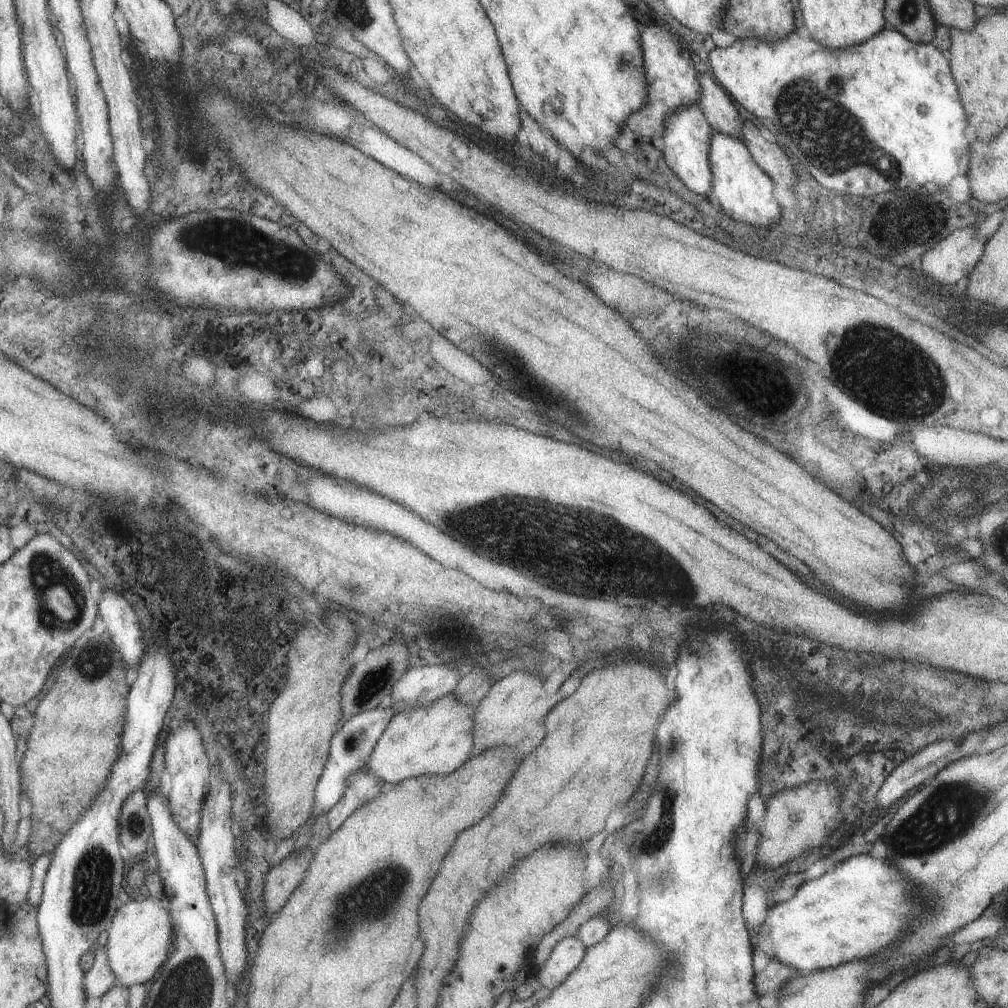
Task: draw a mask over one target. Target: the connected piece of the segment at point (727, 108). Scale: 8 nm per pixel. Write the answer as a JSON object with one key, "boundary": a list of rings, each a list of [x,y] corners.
{"boundary":[[[706,73],[698,74],[698,83],[700,90],[696,105],[709,126],[718,133],[735,137],[742,142],[741,125],[744,120],[735,108],[735,104],[731,102],[732,98],[729,98],[729,95],[723,92]]]}

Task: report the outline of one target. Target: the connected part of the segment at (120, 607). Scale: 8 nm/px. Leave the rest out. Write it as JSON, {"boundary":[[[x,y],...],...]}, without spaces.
{"boundary":[[[107,588],[107,592],[97,598],[100,618],[105,622],[106,630],[112,634],[112,640],[121,651],[128,667],[132,669],[130,672],[134,674],[147,648],[145,638],[141,638],[143,628],[139,624],[137,612],[129,604],[129,600],[113,588]]]}

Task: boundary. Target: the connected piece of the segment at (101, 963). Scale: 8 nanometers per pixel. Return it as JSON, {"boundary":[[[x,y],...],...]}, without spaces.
{"boundary":[[[107,944],[95,948],[95,953],[93,968],[86,973],[86,991],[89,998],[102,998],[119,982],[109,962]]]}

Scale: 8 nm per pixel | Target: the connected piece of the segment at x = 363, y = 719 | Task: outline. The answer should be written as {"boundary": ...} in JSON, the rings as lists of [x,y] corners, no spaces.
{"boundary":[[[381,705],[368,711],[361,711],[341,722],[341,726],[331,737],[327,760],[314,788],[314,810],[310,818],[293,834],[293,836],[297,835],[297,840],[292,851],[307,847],[314,818],[321,811],[327,812],[340,799],[345,788],[345,779],[349,774],[361,769],[368,762],[369,755],[376,745],[377,739],[395,713],[396,710],[393,705]]]}

